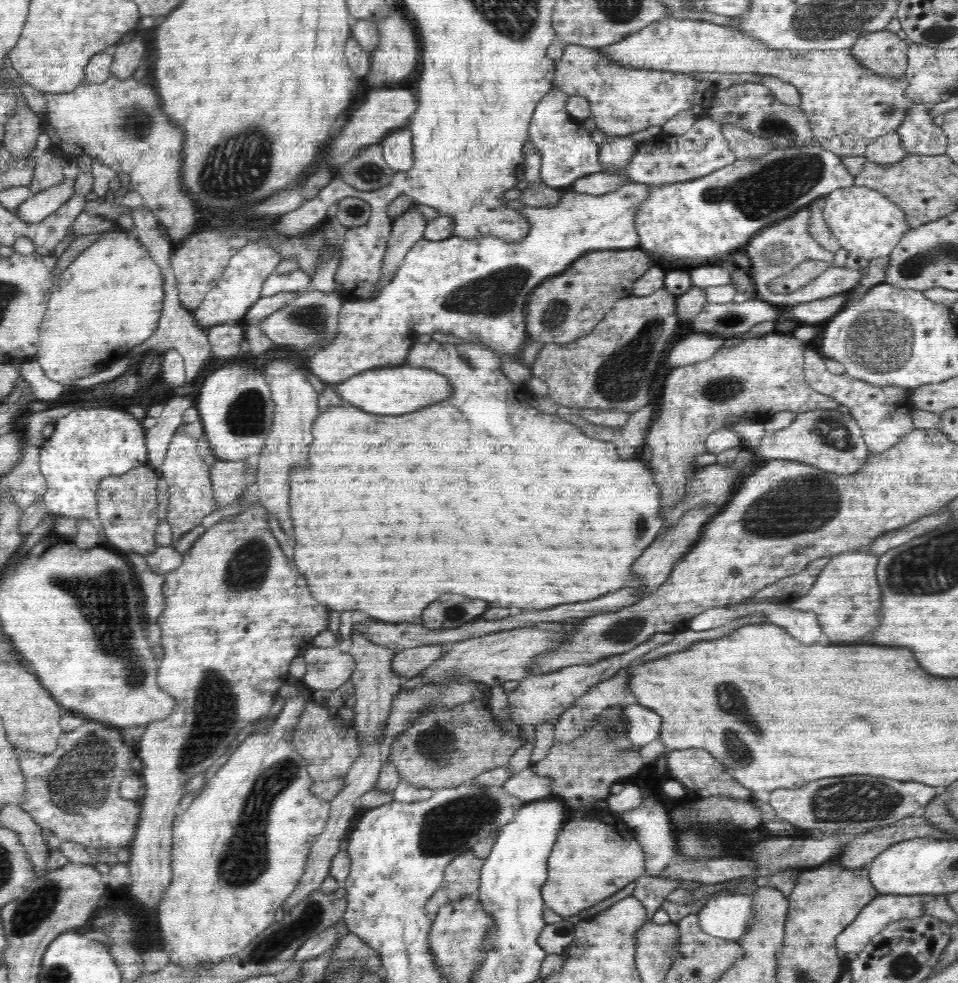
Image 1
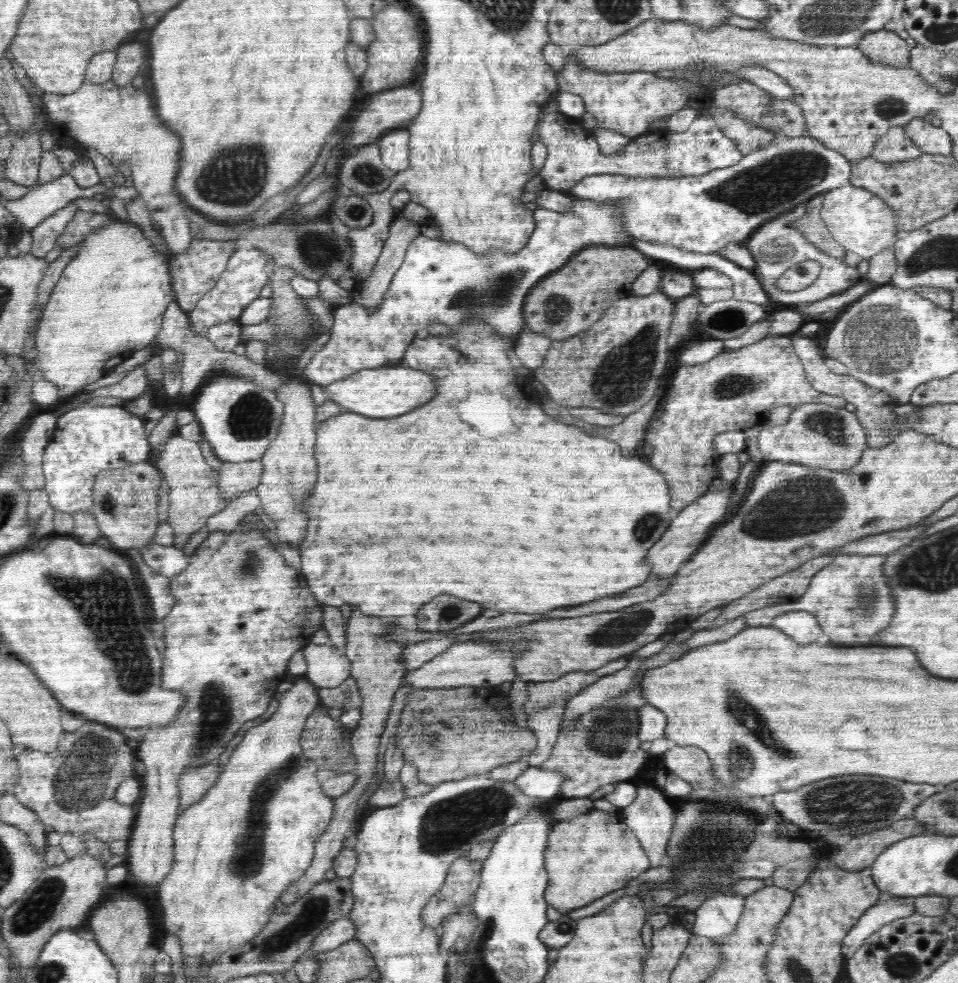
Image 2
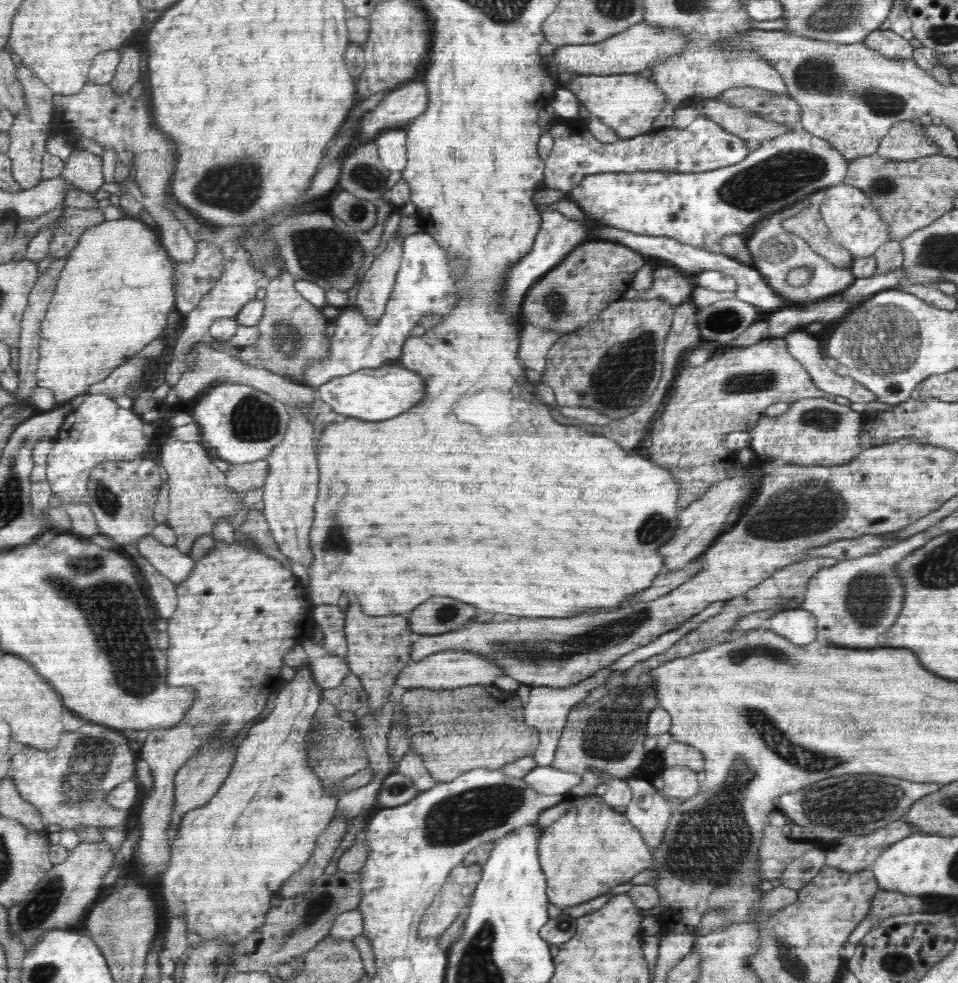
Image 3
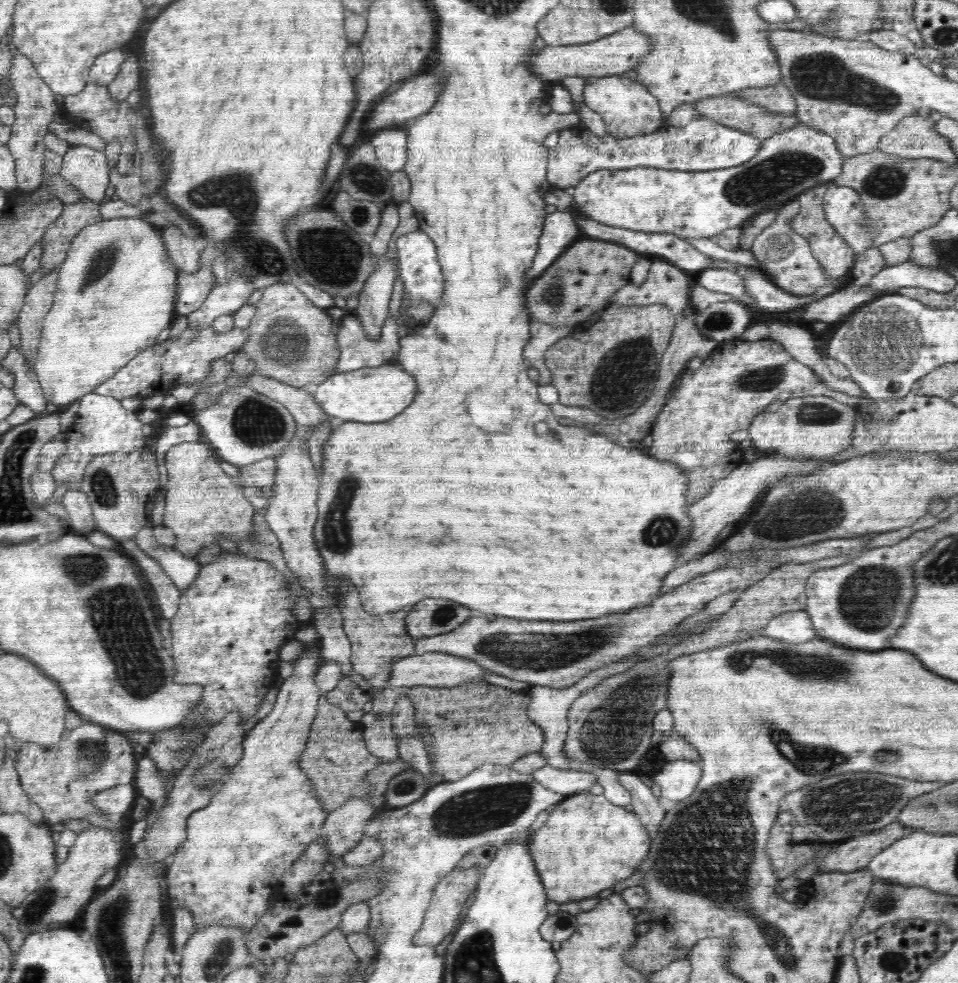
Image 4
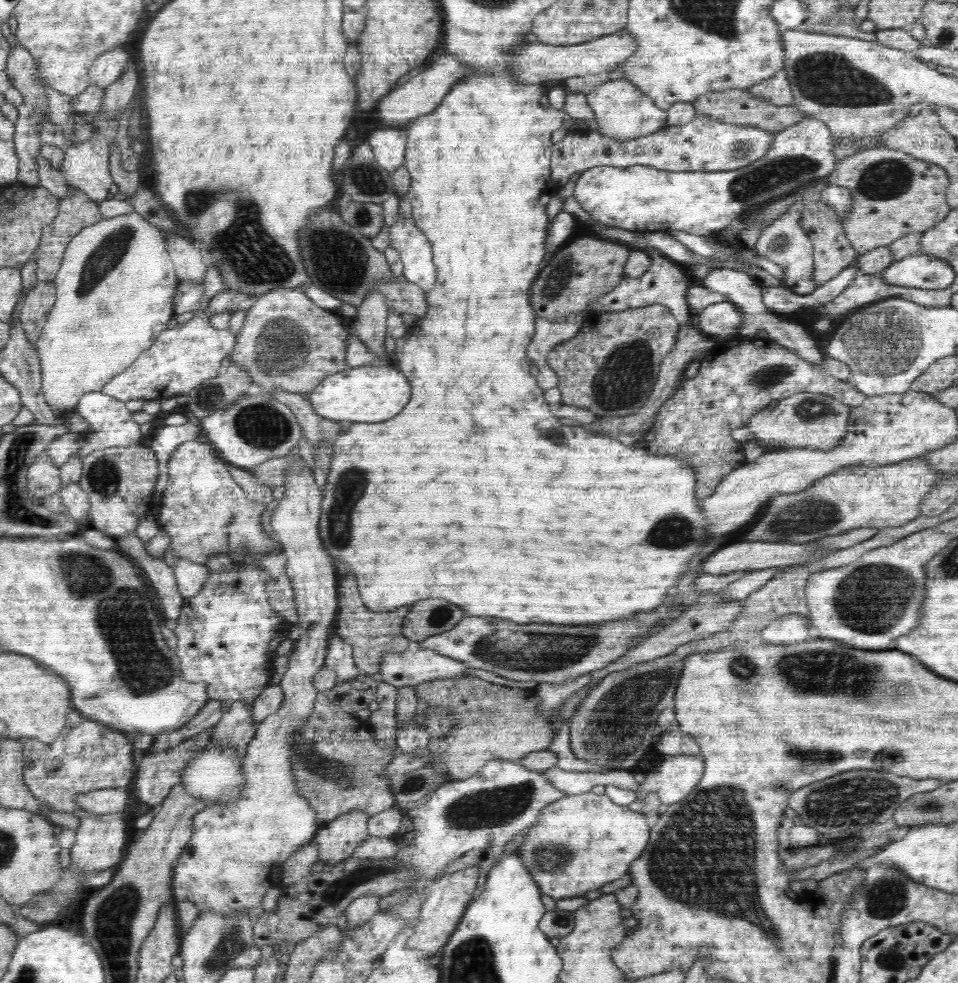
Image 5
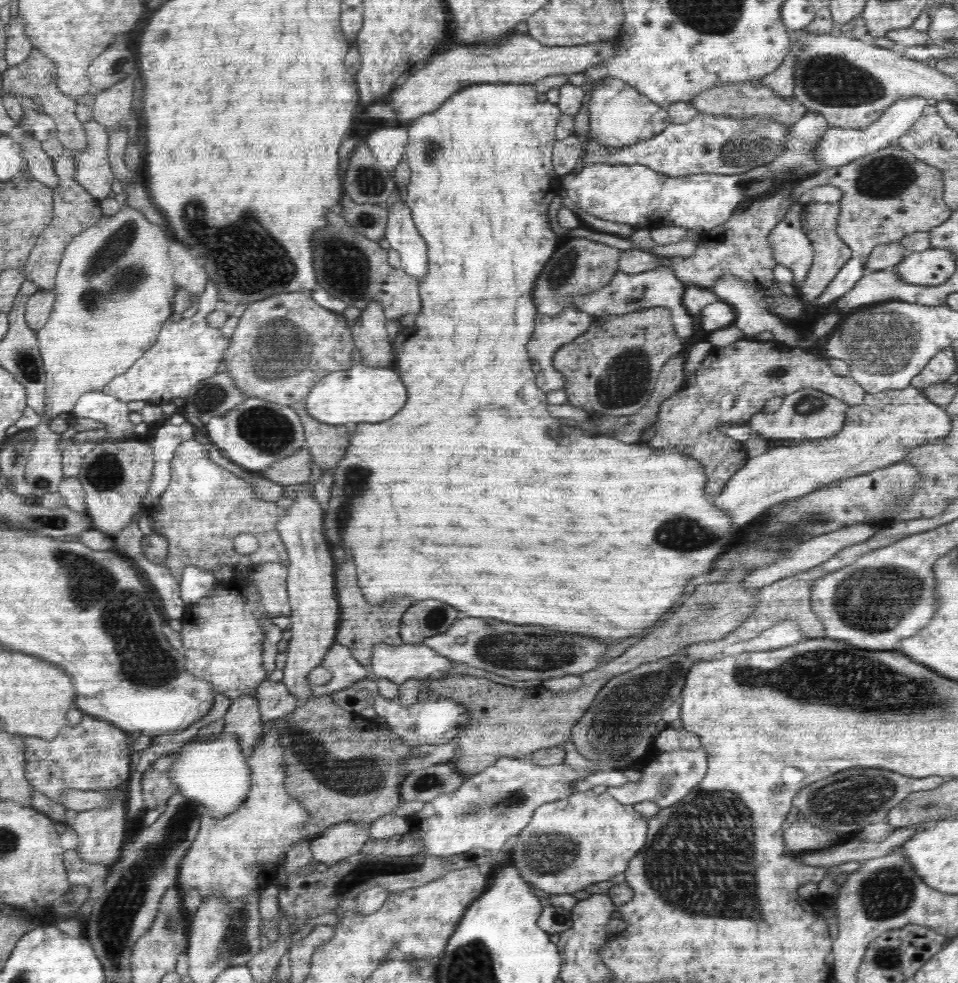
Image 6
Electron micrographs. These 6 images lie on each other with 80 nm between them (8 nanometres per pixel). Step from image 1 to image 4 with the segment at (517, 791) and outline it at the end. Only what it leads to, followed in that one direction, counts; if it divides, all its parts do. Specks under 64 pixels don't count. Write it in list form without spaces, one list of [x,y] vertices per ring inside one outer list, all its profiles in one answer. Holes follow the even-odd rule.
[[[548,765],[534,772],[532,779],[552,793],[560,793],[565,796],[588,791],[597,783],[596,777],[590,772],[560,770]]]

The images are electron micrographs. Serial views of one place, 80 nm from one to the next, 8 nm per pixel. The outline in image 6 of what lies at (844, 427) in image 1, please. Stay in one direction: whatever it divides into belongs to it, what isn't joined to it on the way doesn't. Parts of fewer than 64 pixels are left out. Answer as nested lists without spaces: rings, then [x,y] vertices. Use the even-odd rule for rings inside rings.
[[[804,388],[783,397],[783,402],[772,413],[764,411],[752,415],[748,424],[755,436],[773,443],[796,443],[798,441],[819,441],[838,434],[846,422],[851,406],[815,388]]]

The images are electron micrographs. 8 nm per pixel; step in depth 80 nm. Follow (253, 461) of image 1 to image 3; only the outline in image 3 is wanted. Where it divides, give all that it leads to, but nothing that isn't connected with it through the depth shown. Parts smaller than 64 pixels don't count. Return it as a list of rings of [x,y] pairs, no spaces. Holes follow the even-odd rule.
[[[266,459],[242,464],[230,464],[225,472],[226,486],[236,492],[245,493],[254,488],[261,488],[265,483],[269,466]]]

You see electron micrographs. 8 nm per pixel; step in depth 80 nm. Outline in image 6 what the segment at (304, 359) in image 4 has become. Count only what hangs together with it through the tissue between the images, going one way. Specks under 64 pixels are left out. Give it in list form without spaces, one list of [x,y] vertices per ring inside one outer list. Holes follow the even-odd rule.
[[[308,290],[252,302],[238,320],[224,352],[226,373],[242,389],[244,398],[258,397],[289,407],[304,402],[324,376],[356,365],[349,325],[341,314],[314,302]]]

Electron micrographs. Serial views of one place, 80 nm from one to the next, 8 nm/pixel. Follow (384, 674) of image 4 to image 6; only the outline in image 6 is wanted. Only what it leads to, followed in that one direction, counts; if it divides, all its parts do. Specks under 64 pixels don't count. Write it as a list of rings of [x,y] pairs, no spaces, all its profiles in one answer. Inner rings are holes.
[[[342,562],[337,563],[334,570],[336,597],[340,605],[340,623],[337,629],[335,642],[348,647],[353,652],[353,657],[366,669],[370,669],[370,664],[372,662],[372,648],[374,648],[378,642],[394,646],[400,646],[400,644],[404,643],[404,640],[402,640],[399,633],[400,622],[402,620],[402,616],[404,616],[404,612],[406,612],[406,610],[408,610],[408,608],[410,608],[415,602],[412,598],[396,598],[396,600],[382,602],[378,605],[372,604],[363,596],[363,591],[359,587],[358,580],[356,578],[357,571],[354,570],[352,566],[348,568],[348,566],[346,566],[346,562],[344,562],[340,568],[338,568],[338,564],[342,564]]]

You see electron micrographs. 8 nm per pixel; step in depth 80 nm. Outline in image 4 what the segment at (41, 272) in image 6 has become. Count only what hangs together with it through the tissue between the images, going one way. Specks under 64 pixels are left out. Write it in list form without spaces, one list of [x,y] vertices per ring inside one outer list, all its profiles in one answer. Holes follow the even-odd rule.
[[[87,197],[82,198],[80,202],[63,204],[62,214],[48,226],[42,238],[42,275],[52,272],[64,263],[76,235],[87,226],[103,220],[100,208],[100,202]]]

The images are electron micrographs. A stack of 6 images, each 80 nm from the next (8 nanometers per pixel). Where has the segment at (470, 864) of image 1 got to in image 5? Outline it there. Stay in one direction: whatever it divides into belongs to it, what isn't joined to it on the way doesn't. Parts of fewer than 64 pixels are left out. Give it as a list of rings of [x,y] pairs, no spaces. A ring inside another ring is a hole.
[[[473,866],[458,872],[442,875],[440,880],[436,879],[426,888],[426,898],[424,898],[424,890],[422,890],[422,908],[418,914],[418,922],[416,922],[416,930],[408,942],[406,947],[410,950],[418,949],[426,952],[426,954],[436,954],[452,936],[459,922],[462,920],[464,911],[467,909],[466,904],[472,901],[472,896],[476,892],[478,886],[478,867]]]

